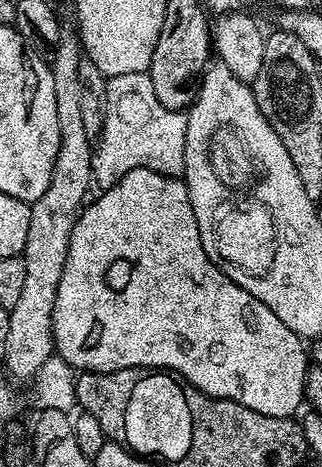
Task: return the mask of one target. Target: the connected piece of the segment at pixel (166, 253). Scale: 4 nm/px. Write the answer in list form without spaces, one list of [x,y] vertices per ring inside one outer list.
[[[134,169],[125,174],[117,184],[104,188],[100,193],[103,194],[91,206],[88,204],[75,218],[75,226],[71,232],[65,267],[55,296],[55,310],[51,316],[53,345],[57,353],[60,353],[73,368],[88,373],[112,373],[118,369],[142,370],[144,367],[150,367],[155,371],[170,371],[182,378],[188,386],[206,393],[208,397],[224,397],[226,401],[236,401],[261,415],[291,417],[294,409],[299,404],[302,406],[305,401],[303,384],[299,382],[299,377],[295,377],[295,381],[275,381],[275,377],[271,377],[271,369],[263,369],[263,365],[255,369],[255,365],[251,365],[251,353],[255,353],[255,349],[231,349],[231,345],[227,345],[227,333],[223,333],[223,337],[211,337],[215,329],[203,329],[203,325],[199,325],[199,305],[191,305],[191,301],[199,301],[199,273],[207,273],[207,264],[211,262],[211,258],[203,250],[186,184],[166,173],[154,173],[151,169]]]

